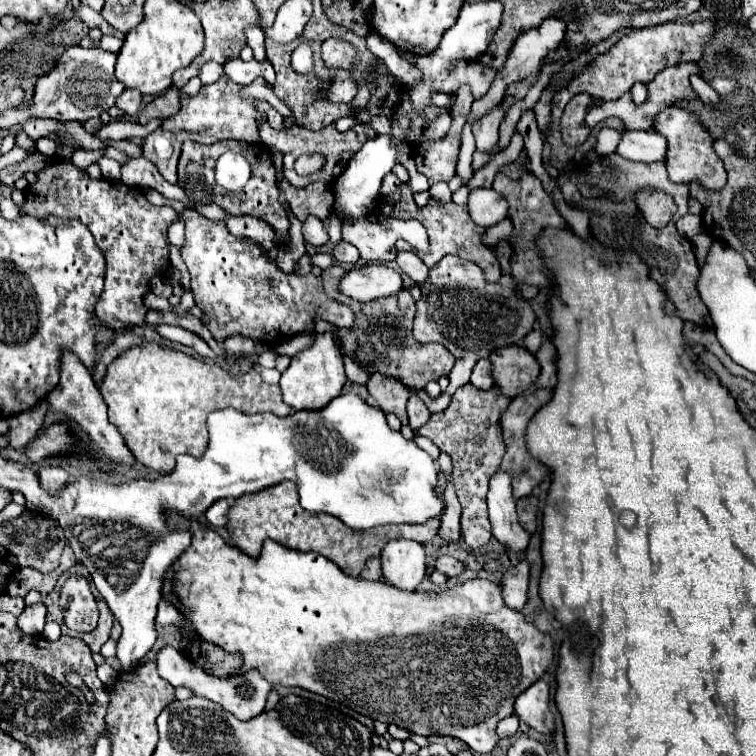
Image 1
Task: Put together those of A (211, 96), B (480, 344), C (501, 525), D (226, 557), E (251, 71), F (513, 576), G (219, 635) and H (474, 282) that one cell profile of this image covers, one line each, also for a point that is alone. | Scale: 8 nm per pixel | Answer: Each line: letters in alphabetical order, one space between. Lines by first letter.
A
B H
C
D G
E
F

